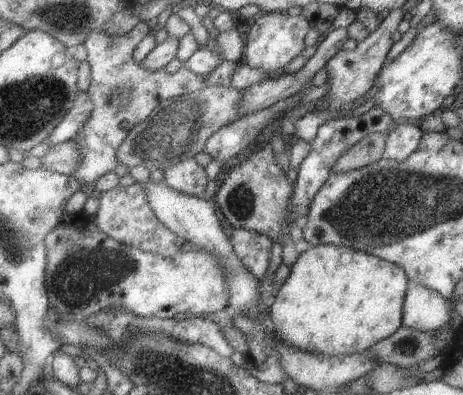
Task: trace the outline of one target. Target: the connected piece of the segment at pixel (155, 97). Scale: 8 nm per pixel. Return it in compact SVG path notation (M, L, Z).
M141 21L124 35L107 36L102 32L92 31L83 42L90 70L90 85L86 91L94 107L84 127L73 138L80 146L82 159L71 176L80 183L94 182L118 165L117 147L123 142L129 129L139 124L161 100L191 94L206 86L205 77L191 72L183 64L174 73L167 74L163 69L145 70L134 62L131 52L149 30L146 21Z

